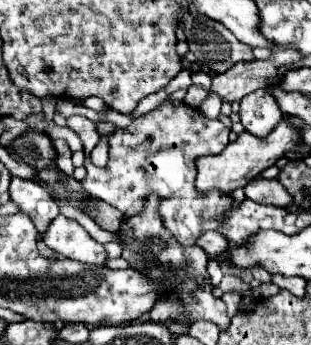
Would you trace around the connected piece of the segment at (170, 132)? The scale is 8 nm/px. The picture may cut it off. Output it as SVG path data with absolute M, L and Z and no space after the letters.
M168 101L162 103L158 109L148 113L146 117L138 117L126 128L118 128L116 133L108 137L110 141L110 159L104 169L92 165L90 151L98 143L96 127L90 119L82 115L68 117L66 123L74 129L80 139L84 141L86 153L86 171L88 175L82 179L82 187L96 199L110 203L112 207L120 209L124 215L134 215L142 209L144 199L150 193L156 193L174 207L160 207L160 217L164 227L178 239L182 245L194 245L196 237L206 229L218 229L220 217L230 205L230 195L220 191L210 191L206 195L194 189L196 179L196 165L194 159L200 155L216 155L226 147L230 129L220 121L212 121L204 117L198 109L188 105L170 105Z

